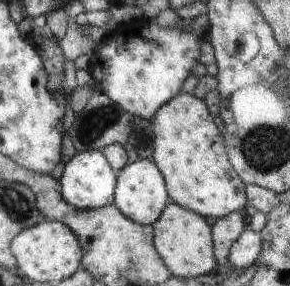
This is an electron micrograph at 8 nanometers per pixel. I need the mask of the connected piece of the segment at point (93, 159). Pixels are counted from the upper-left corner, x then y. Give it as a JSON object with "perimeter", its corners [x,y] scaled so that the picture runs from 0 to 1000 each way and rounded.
{"perimeter":[[[352,524],[279,528],[228,577],[214,626],[224,696],[283,734],[390,710],[397,605]]]}

